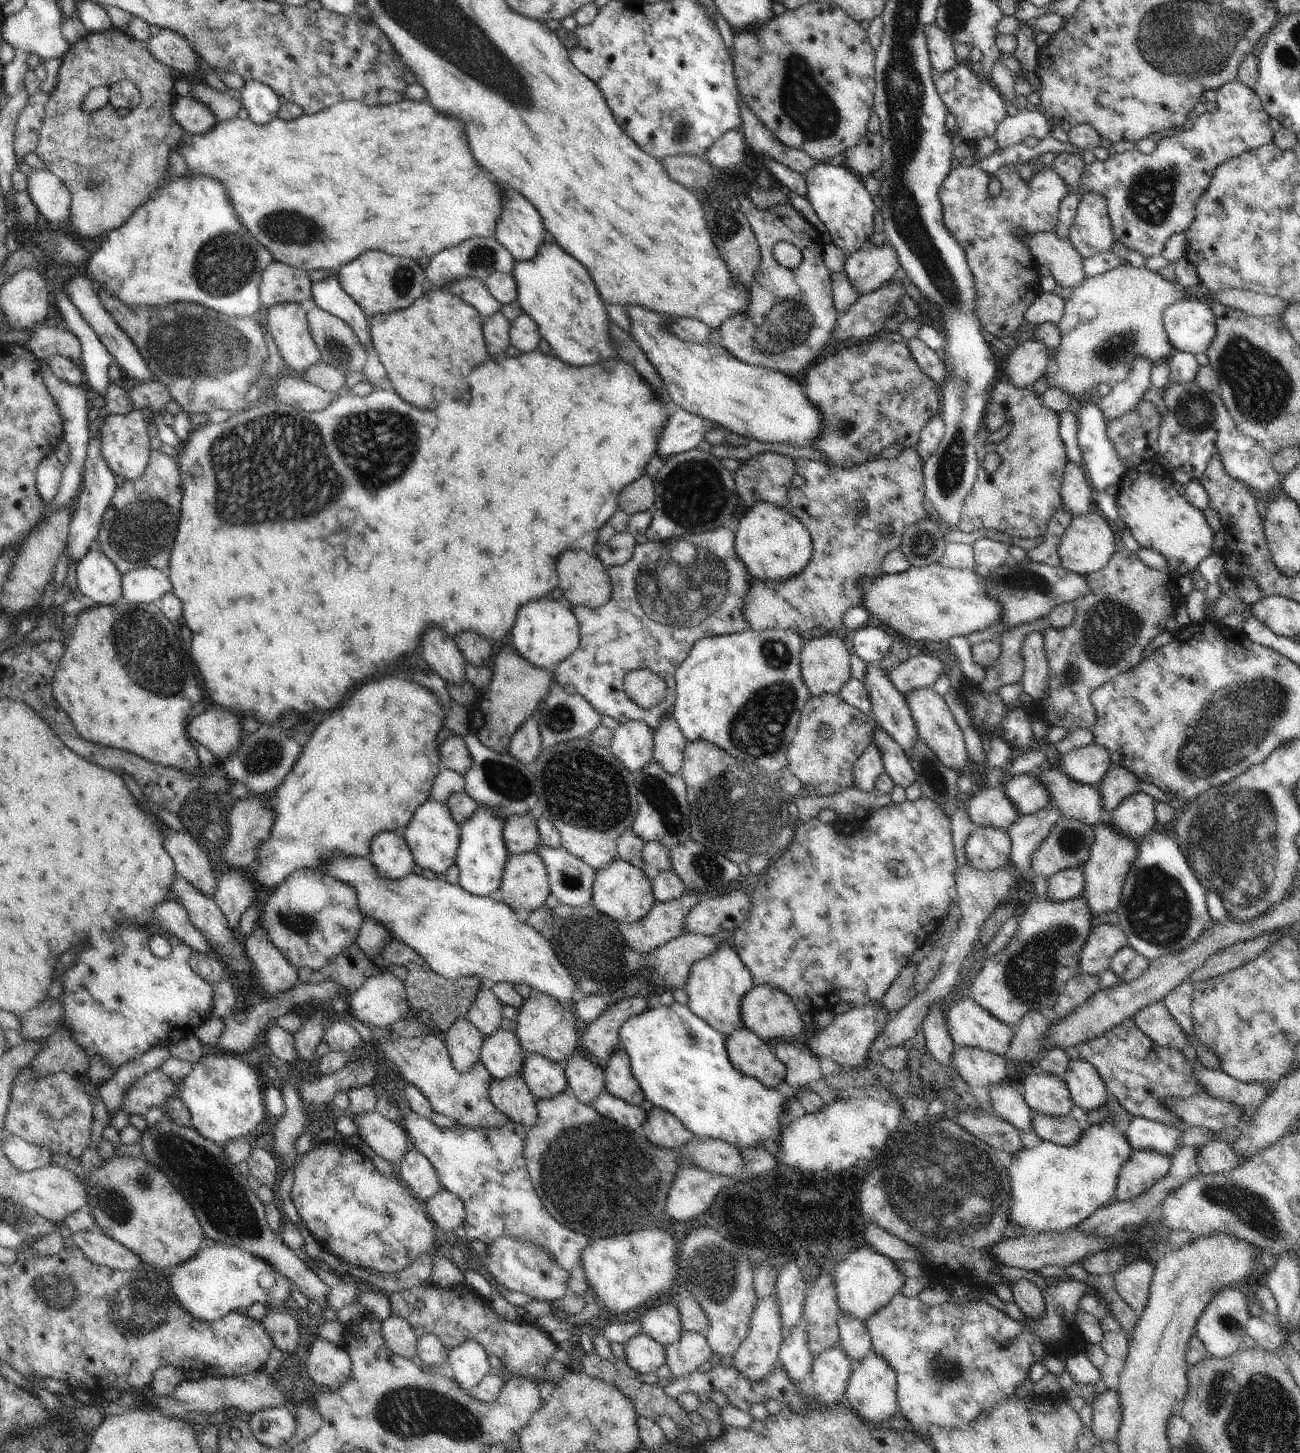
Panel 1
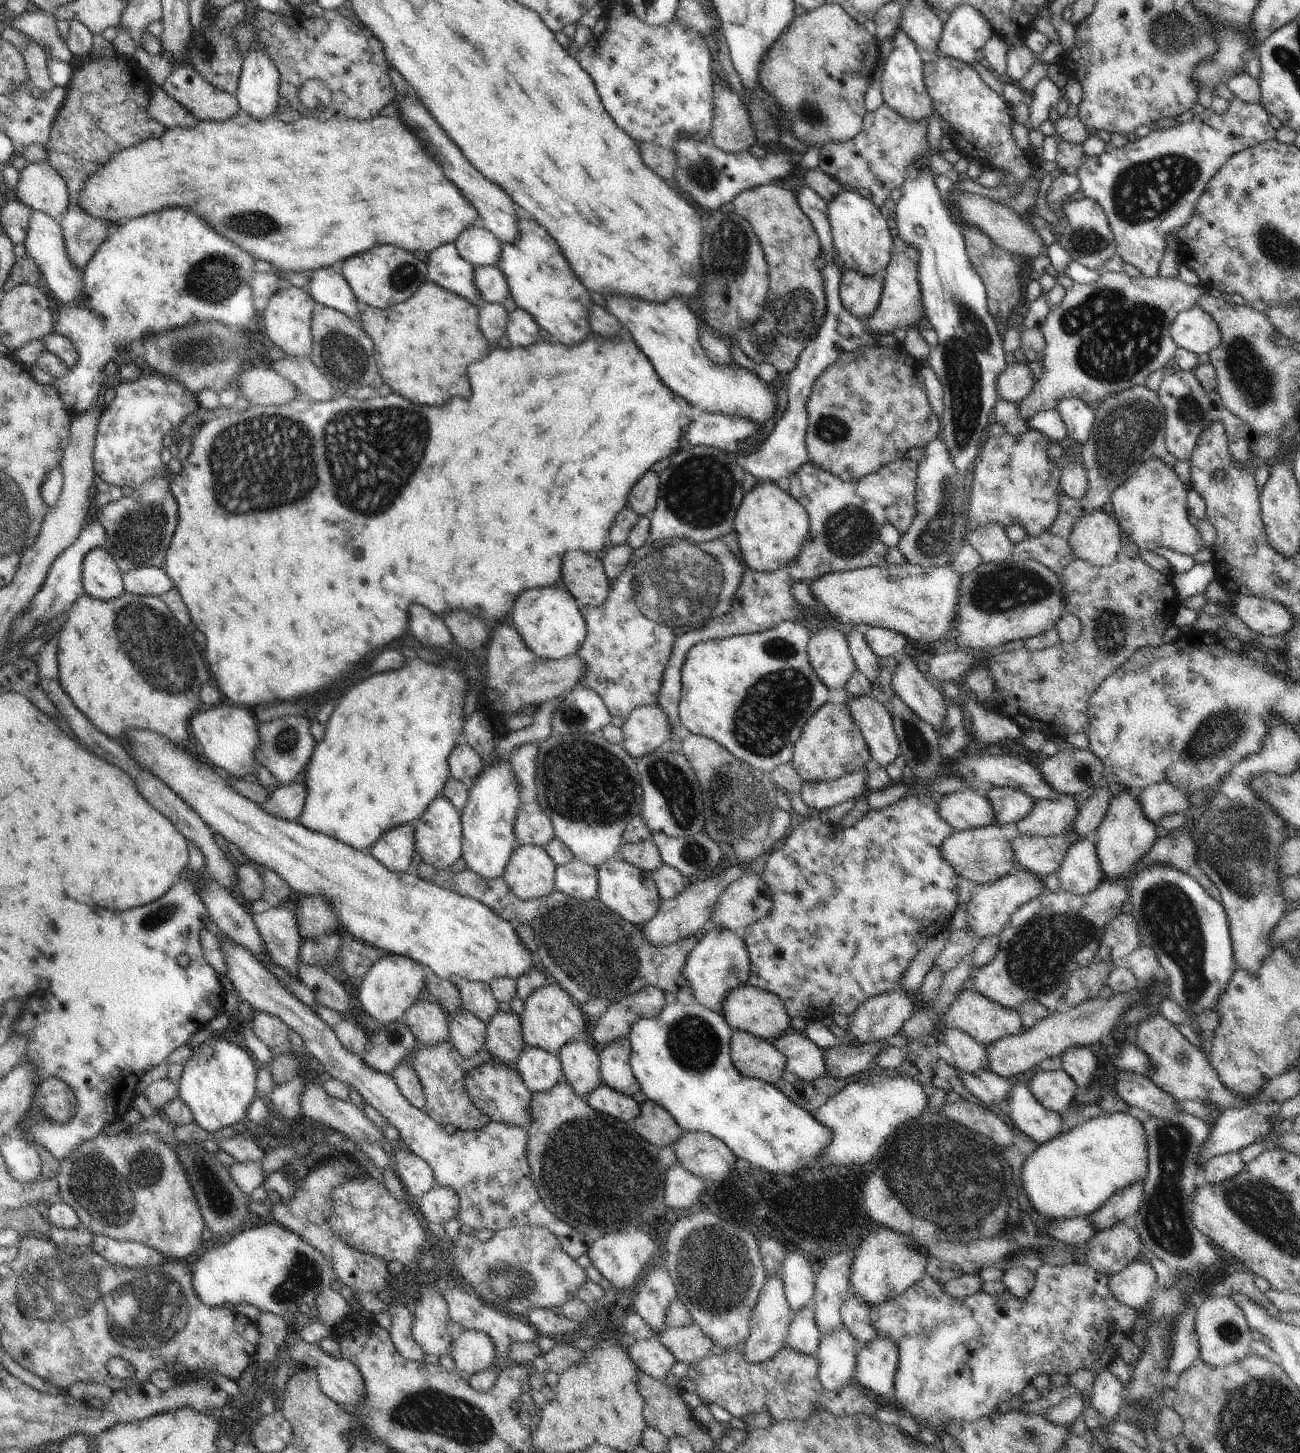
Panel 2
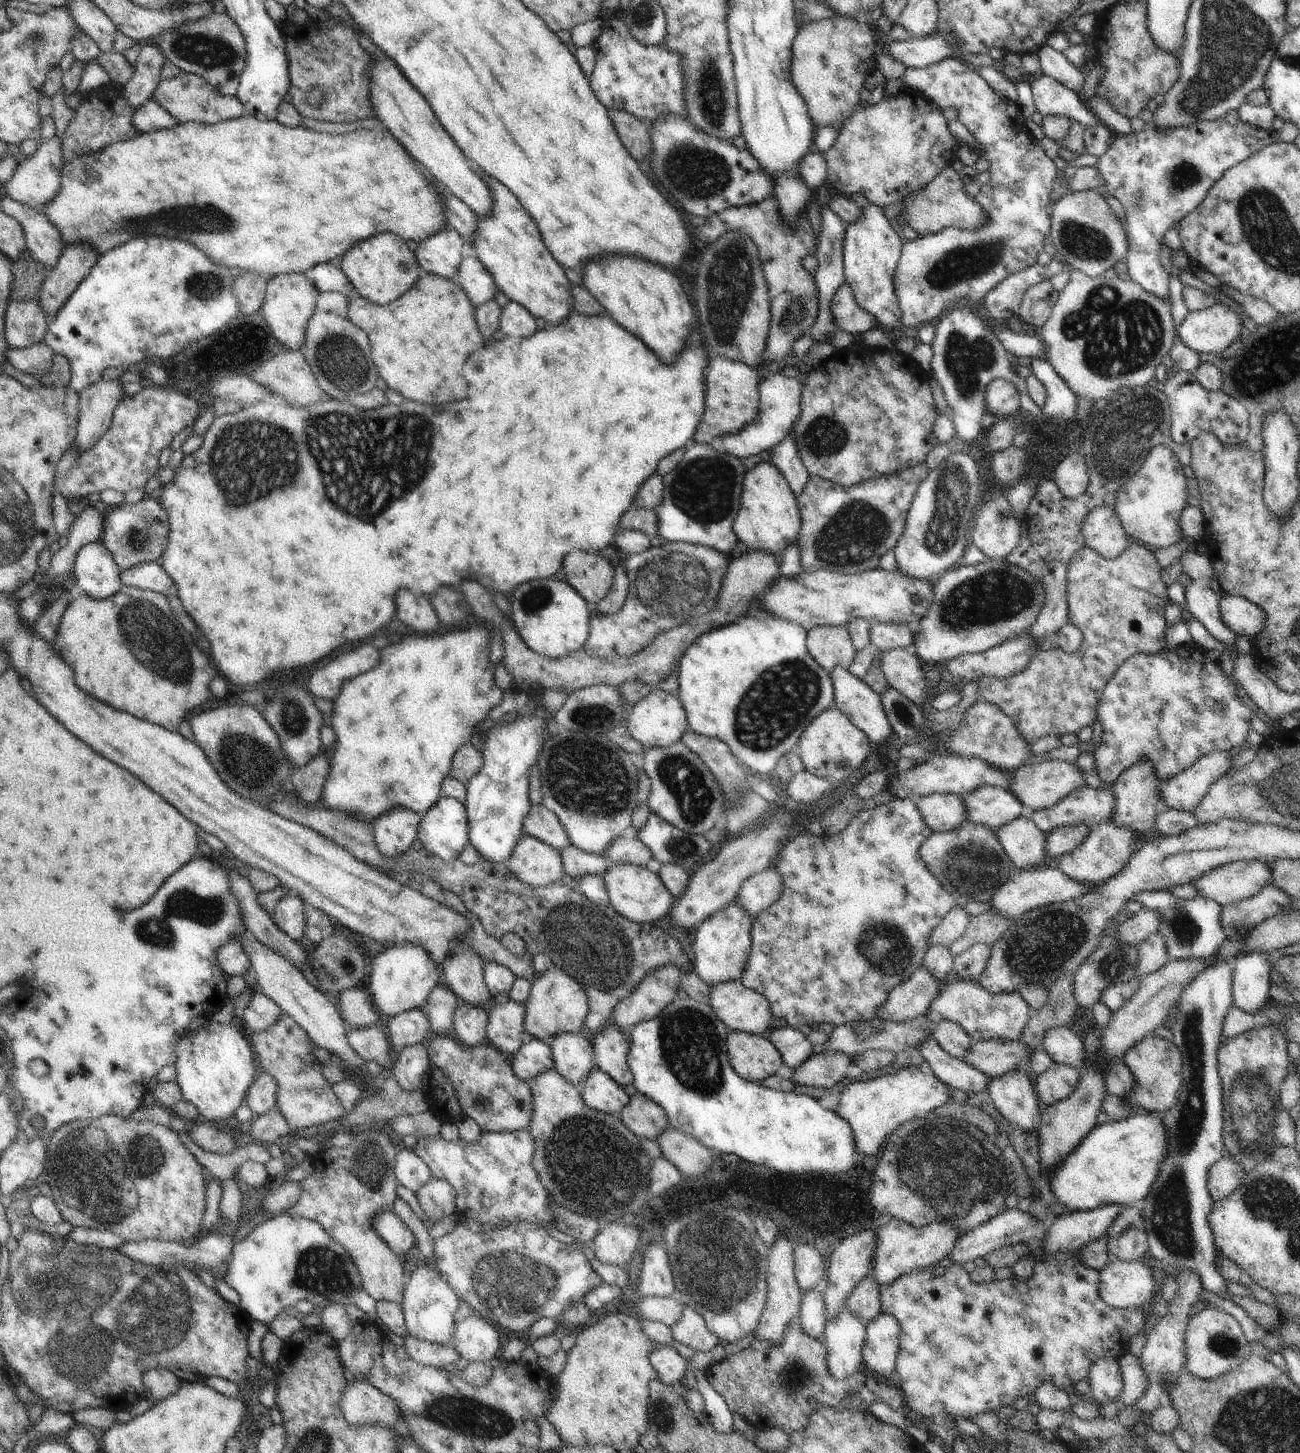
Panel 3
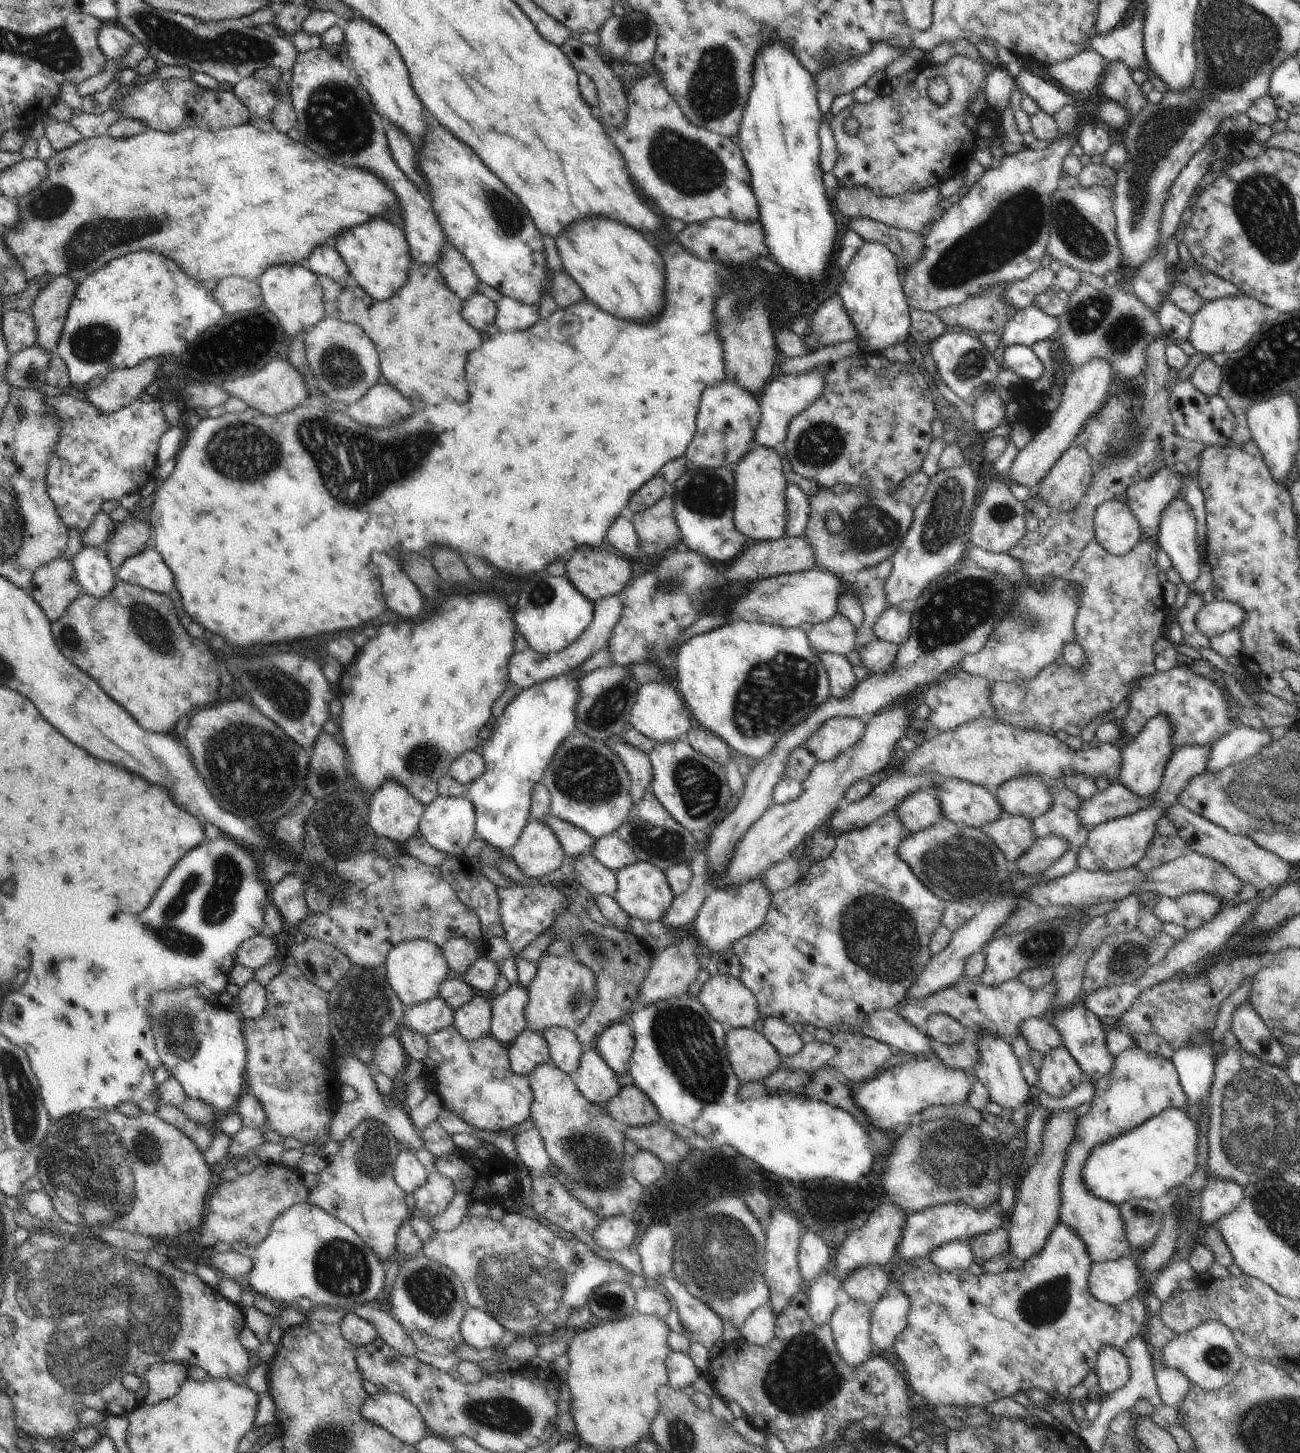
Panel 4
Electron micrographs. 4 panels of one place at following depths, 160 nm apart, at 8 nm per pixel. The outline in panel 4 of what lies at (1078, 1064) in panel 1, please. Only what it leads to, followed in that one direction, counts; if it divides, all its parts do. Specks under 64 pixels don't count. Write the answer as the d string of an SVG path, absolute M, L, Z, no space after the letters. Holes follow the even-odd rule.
M1047 1018L1026 1020L1024 1024L1020 1024L1018 1033L1022 1034L1022 1038L1026 1038L1030 1049L1043 1054L1048 1054L1054 1048L1063 1045L1062 1036Z

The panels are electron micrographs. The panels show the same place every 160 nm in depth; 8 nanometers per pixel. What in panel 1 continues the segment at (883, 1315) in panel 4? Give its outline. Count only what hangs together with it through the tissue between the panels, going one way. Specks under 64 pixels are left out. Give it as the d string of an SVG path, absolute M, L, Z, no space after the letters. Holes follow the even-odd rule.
M873 1351L855 1365L846 1387L844 1400L866 1422L875 1425L888 1424L899 1409L896 1393L898 1388L898 1376L895 1368L887 1361L886 1357Z

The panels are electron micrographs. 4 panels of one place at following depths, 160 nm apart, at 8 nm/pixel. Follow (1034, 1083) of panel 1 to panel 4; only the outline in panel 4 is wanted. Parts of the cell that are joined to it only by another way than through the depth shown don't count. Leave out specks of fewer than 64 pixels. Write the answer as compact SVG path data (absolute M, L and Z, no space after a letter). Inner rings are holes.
M1062 1045L1052 1052L1044 1054L1039 1069L1039 1088L1055 1098L1064 1098L1080 1083L1084 1082L1084 1074L1078 1062Z

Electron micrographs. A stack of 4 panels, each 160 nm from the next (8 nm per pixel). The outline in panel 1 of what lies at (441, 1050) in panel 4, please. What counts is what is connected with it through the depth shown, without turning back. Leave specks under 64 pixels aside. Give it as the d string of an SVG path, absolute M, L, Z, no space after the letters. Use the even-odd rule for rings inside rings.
M520 1073L504 1079L492 1079L489 1086L490 1102L509 1119L523 1124L525 1128L537 1121L537 1096L526 1086Z

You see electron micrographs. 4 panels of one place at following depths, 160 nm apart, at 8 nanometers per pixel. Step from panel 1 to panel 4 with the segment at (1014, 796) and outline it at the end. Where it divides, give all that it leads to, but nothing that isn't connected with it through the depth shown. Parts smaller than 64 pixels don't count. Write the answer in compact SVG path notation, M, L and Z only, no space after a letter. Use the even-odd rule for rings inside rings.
M947 779L934 793L938 796L944 817L956 825L982 828L1004 816L995 794L966 780Z

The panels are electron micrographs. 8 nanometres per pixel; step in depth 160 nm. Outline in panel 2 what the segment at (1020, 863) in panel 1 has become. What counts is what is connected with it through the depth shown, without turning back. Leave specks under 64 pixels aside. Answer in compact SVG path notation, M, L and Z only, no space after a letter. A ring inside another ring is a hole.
M1060 795L1057 799L1040 799L1028 816L1017 822L1019 833L1054 837L1078 816L1074 795Z

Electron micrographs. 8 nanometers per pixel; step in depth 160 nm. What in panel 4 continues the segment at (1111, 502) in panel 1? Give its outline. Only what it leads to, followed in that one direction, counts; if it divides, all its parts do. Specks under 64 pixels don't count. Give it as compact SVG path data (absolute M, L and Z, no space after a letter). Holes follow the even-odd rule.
M1012 344L1008 348L1000 348L997 353L1001 364L1012 370L1022 380L1038 380L1045 367L1030 346Z

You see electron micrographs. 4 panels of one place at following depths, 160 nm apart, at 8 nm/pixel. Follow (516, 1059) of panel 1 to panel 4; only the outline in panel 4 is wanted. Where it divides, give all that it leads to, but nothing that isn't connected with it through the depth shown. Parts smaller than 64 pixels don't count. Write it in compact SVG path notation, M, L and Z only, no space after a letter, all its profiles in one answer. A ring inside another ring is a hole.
M520 984L511 985L504 994L491 1000L489 1034L503 1045L512 1044L527 1030L525 1009L528 1000L528 989Z

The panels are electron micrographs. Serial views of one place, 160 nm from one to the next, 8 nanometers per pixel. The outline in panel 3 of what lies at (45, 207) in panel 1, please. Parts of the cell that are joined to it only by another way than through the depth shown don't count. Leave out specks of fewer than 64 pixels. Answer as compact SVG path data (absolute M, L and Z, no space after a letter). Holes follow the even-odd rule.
M57 135L52 136L49 140L39 143L34 154L16 165L12 176L6 182L6 192L10 198L43 212L43 206L58 194L61 187L61 168L64 163L61 143Z

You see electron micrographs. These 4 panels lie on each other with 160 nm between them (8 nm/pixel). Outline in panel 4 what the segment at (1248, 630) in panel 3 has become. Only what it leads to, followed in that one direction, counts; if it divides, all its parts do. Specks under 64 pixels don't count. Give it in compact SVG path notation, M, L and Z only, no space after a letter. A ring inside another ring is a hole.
M1214 600L1205 604L1196 614L1196 628L1208 639L1236 630L1246 618L1246 612L1240 604L1228 600Z

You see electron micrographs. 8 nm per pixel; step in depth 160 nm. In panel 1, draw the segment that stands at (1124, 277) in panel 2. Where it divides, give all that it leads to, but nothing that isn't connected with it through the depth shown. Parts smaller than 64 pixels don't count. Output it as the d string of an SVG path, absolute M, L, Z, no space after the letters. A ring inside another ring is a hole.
M1118 265L1112 270L1084 279L1065 301L1062 318L1057 324L1061 336L1060 344L1052 358L1051 367L1043 374L1048 388L1060 388L1070 396L1071 403L1076 403L1078 397L1096 389L1102 382L1111 387L1122 382L1130 374L1133 362L1138 357L1146 359L1153 366L1167 362L1177 350L1173 348L1163 327L1166 308L1188 299L1196 299L1210 305L1215 300L1214 295L1216 294L1211 293L1202 283L1185 287L1178 280L1172 282L1158 273L1152 273L1146 267L1137 268L1131 265Z

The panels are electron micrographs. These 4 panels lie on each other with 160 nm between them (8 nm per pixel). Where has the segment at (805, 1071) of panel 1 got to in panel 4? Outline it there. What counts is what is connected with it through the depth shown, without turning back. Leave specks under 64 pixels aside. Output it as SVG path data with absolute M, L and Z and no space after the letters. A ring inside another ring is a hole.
M765 1018L761 1034L778 1050L787 1066L790 1066L790 1058L805 1046L797 1030L778 1018Z

